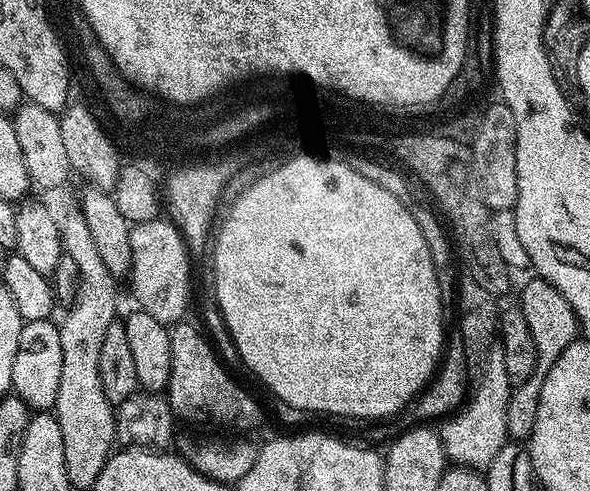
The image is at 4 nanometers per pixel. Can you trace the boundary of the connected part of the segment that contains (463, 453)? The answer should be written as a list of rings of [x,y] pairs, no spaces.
[[[495,346],[491,350],[486,369],[480,374],[479,380],[482,381],[479,382],[478,389],[475,392],[473,389],[472,395],[462,407],[445,417],[437,429],[440,442],[446,451],[446,459],[451,465],[485,470],[490,467],[492,458],[496,458],[496,454],[500,454],[500,450],[508,442],[506,417],[512,385],[508,370],[504,370],[505,353],[501,346]]]

